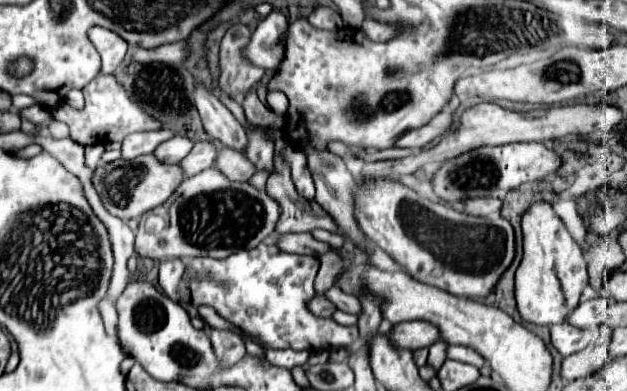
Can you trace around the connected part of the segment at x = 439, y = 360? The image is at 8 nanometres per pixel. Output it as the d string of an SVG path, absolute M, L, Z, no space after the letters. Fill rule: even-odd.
M438 341L438 343L434 343L434 345L430 347L428 363L430 363L434 369L440 369L440 367L442 367L442 363L444 363L444 359L446 359L446 347L448 347L448 343L444 343L444 341Z

